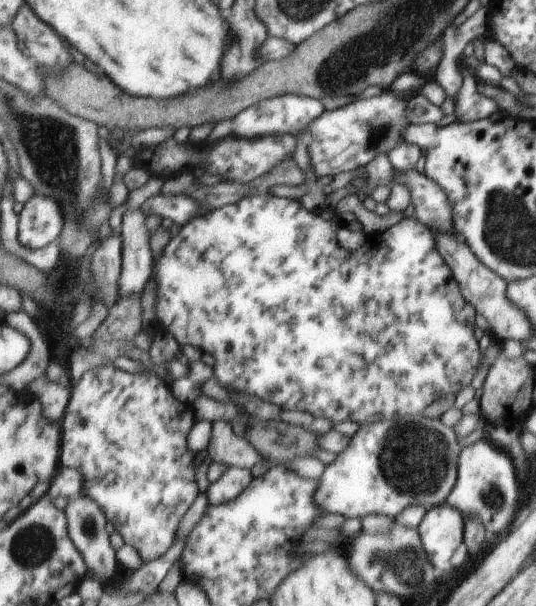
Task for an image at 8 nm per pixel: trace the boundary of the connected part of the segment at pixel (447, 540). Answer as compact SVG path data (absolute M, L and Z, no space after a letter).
M445 503L426 510L418 527L422 543L433 565L449 574L453 571L453 553L464 541L465 515L459 508Z

